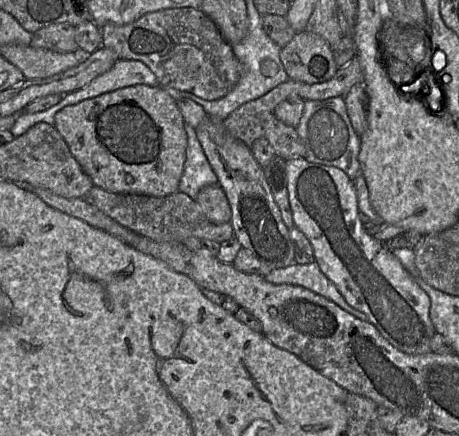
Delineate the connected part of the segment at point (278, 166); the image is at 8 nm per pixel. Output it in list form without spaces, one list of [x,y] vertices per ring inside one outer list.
[[[275,155],[265,167],[262,167],[262,170],[273,198],[280,209],[282,220],[290,229],[295,225],[289,204],[285,167],[286,160]]]

